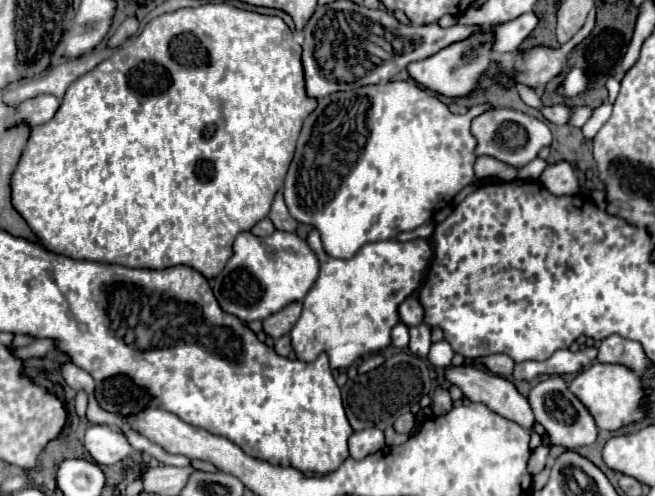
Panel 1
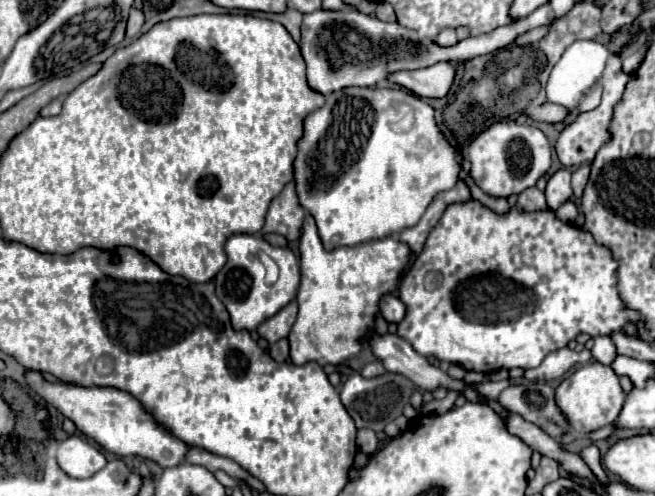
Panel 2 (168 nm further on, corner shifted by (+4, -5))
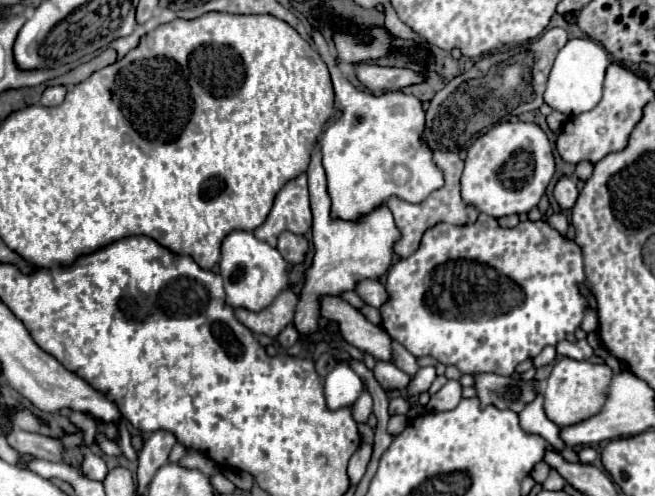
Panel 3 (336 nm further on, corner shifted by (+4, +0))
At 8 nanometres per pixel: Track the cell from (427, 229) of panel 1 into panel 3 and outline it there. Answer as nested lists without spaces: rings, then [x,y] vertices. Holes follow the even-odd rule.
[[[435,151],[433,161],[443,169],[443,175],[445,175],[445,185],[441,189],[433,191],[421,205],[409,205],[407,201],[401,201],[397,197],[391,197],[389,203],[387,203],[387,207],[391,209],[391,213],[395,217],[395,225],[401,231],[401,239],[393,247],[393,251],[399,257],[413,255],[417,251],[417,247],[419,247],[423,231],[433,227],[435,223],[447,221],[447,223],[453,223],[453,225],[465,225],[465,223],[473,223],[475,217],[479,215],[479,211],[475,207],[469,207],[467,203],[463,203],[461,193],[459,193],[459,179],[461,179],[461,171],[463,171],[461,157],[457,153],[449,153],[449,151]]]

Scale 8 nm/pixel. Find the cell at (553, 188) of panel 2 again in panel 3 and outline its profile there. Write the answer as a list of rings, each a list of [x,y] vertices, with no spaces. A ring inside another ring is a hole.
[[[561,177],[557,183],[555,183],[555,189],[553,189],[553,195],[559,203],[561,209],[571,209],[577,201],[577,187],[575,187],[575,181],[571,177]]]

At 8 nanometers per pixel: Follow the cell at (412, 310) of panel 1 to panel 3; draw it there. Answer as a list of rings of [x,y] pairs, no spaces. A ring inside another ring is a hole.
[[[371,279],[361,281],[361,283],[357,285],[355,293],[357,293],[367,305],[377,307],[377,309],[389,301],[389,293],[385,291],[385,285],[379,283],[379,281],[371,281]]]

